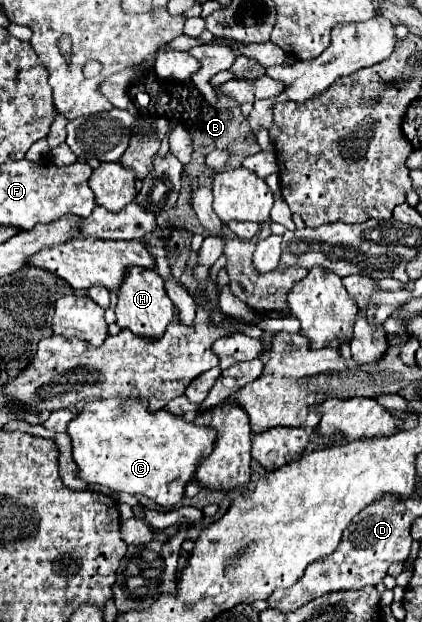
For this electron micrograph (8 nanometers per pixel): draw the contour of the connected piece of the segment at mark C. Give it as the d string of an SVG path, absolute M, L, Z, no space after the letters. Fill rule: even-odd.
M116 399L86 403L68 423L66 433L72 439L72 459L78 467L78 477L116 493L146 495L162 507L180 503L186 483L194 479L196 463L212 451L216 437L214 429L188 423L164 409L148 411L142 401L120 407Z

